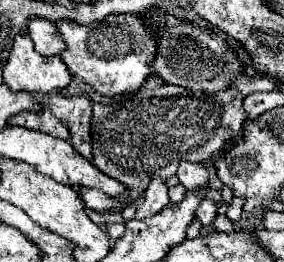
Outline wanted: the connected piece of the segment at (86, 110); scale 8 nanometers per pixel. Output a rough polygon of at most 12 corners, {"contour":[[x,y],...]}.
{"contour":[[50,95],[48,109],[70,131],[72,147],[92,161],[88,95]]}

